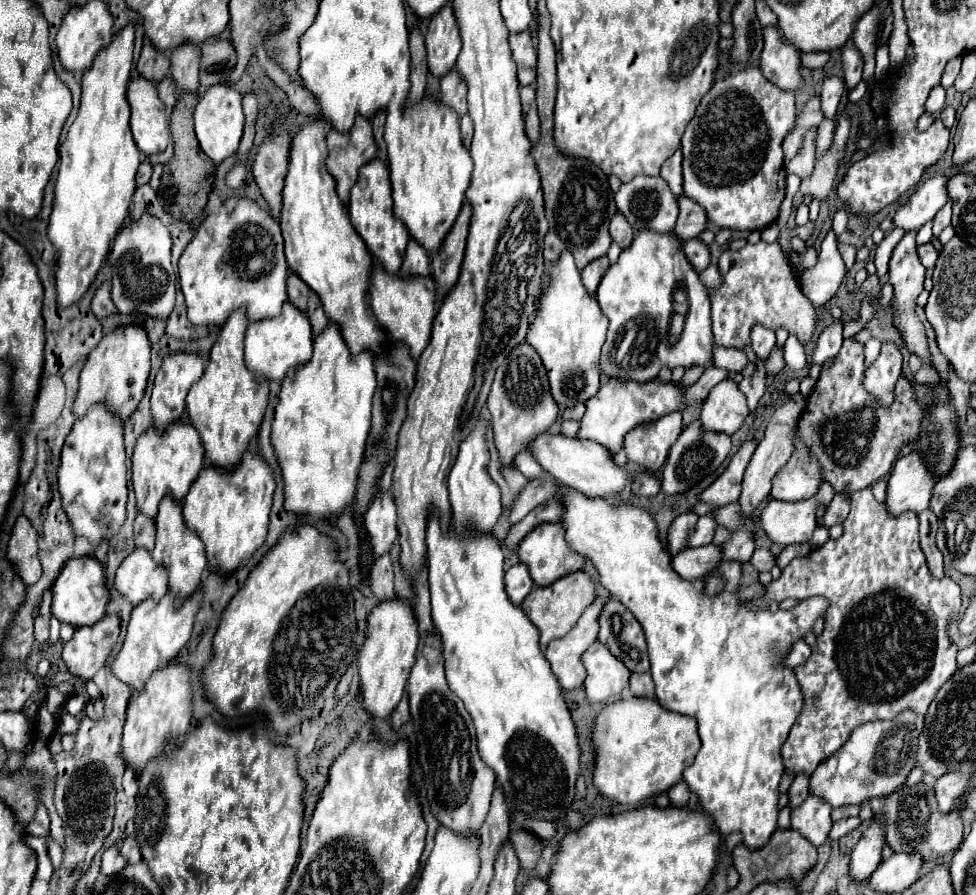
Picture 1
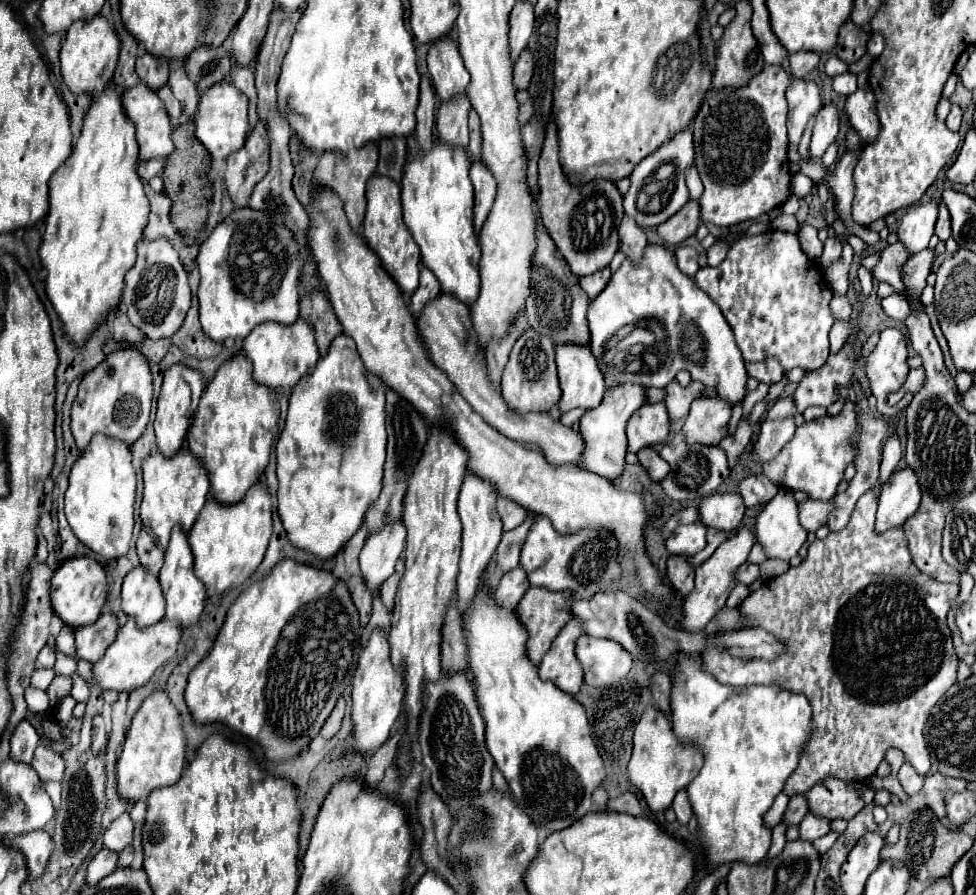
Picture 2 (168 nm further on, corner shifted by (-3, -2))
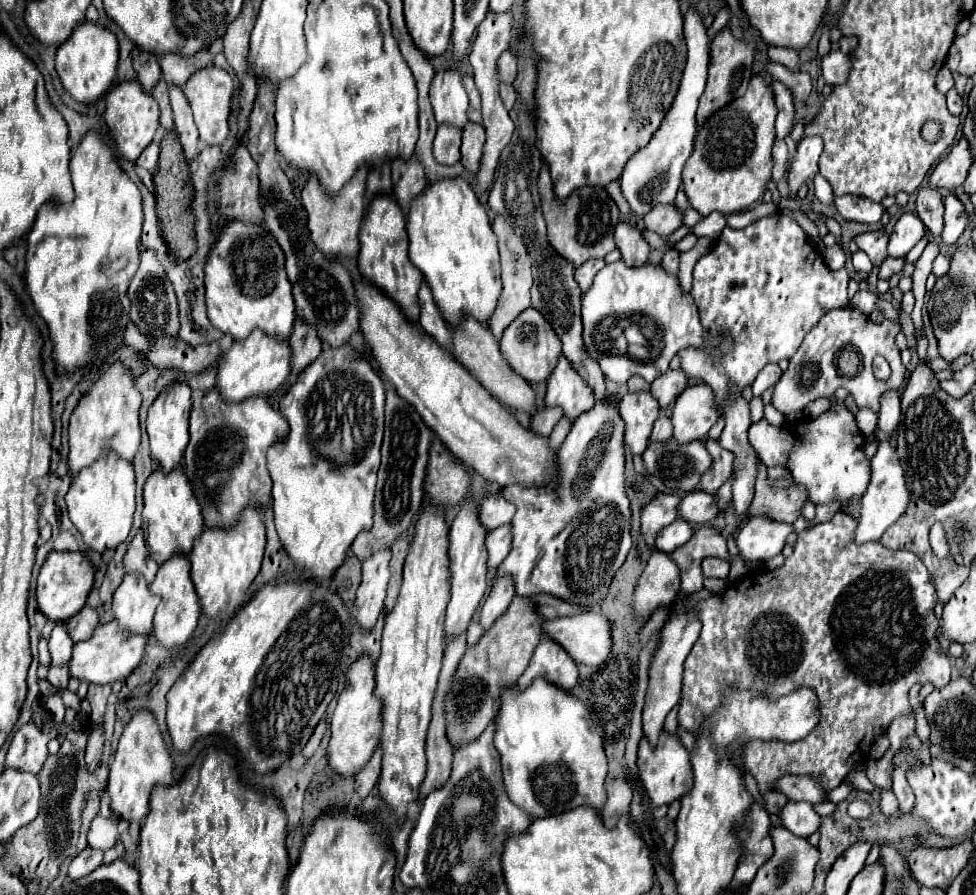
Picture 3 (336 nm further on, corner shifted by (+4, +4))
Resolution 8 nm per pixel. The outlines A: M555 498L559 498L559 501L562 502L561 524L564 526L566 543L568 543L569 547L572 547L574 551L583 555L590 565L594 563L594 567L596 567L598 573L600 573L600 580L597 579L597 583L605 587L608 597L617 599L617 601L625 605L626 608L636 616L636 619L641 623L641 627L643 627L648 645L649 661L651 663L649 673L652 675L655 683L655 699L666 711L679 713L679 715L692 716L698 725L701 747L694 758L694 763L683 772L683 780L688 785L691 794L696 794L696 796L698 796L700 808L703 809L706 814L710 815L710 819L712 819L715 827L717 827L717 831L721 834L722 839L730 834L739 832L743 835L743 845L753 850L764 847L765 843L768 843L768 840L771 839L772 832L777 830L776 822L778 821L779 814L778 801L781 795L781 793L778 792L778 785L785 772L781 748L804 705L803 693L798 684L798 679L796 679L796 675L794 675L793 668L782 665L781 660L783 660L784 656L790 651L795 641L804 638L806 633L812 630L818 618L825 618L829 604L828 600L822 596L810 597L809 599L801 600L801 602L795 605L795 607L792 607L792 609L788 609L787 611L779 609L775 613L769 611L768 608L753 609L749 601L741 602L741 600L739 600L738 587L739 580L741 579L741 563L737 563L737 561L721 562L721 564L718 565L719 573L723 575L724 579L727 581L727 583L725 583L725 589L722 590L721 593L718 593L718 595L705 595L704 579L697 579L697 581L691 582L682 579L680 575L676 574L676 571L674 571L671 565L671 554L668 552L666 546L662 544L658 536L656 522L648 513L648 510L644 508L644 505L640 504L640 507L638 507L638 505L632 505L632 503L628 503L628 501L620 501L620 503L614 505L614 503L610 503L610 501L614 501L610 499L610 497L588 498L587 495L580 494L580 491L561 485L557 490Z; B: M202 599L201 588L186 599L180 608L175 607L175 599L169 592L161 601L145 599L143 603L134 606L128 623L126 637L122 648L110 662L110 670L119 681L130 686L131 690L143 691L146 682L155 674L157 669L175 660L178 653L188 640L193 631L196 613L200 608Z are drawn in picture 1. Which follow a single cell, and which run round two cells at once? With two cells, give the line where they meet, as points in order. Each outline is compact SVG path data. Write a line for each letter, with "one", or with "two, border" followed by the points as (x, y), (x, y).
A: one
B: one

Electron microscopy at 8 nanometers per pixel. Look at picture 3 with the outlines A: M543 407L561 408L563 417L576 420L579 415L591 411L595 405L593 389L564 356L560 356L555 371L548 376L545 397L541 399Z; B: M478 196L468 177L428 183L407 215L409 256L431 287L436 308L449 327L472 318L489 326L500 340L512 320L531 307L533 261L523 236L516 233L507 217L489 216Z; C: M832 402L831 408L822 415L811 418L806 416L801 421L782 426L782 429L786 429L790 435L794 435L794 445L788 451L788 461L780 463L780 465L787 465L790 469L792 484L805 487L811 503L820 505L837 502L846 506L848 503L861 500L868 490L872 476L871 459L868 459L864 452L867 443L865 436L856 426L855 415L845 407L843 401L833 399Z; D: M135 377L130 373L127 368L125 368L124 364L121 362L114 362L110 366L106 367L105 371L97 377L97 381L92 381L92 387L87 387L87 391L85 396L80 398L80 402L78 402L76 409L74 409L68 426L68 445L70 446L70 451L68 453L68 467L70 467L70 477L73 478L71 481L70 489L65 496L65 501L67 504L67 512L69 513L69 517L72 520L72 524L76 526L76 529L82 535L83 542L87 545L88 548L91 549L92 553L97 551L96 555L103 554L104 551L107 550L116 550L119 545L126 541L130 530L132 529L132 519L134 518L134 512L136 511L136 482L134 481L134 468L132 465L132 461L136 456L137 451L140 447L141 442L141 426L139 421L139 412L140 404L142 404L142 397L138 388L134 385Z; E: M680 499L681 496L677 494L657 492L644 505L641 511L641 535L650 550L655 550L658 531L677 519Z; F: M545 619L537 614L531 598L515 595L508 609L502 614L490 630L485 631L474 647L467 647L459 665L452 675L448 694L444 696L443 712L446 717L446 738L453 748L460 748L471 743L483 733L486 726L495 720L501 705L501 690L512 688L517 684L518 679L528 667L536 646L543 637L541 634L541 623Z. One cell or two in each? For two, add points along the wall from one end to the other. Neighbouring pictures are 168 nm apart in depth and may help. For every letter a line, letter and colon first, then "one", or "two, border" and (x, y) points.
A: one
B: two, border (492, 216), (490, 225), (496, 236), (502, 287), (489, 325)
C: one
D: two, border (131, 464), (111, 450), (106, 450), (73, 478)
E: one
F: one

